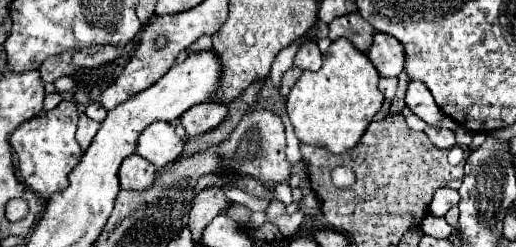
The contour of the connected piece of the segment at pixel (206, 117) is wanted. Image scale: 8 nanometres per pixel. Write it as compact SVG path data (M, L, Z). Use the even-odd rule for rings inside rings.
M207 101L207 103L193 105L187 113L183 113L183 117L179 117L179 121L185 127L187 135L195 137L221 125L225 117L227 117L227 105Z

